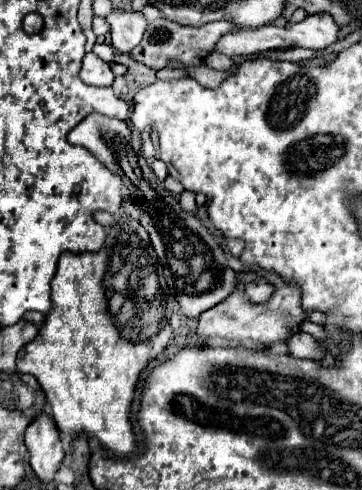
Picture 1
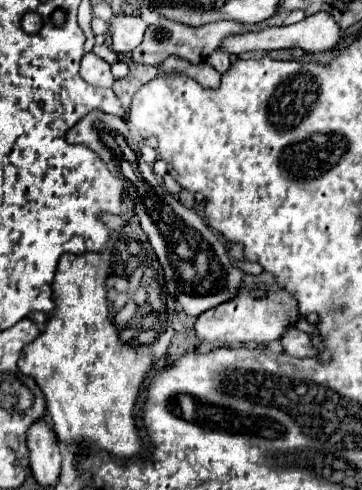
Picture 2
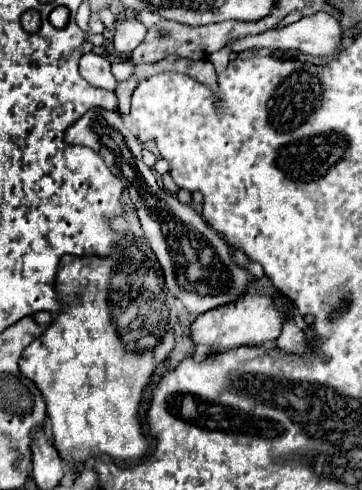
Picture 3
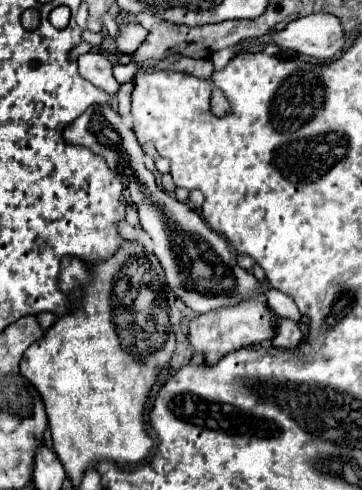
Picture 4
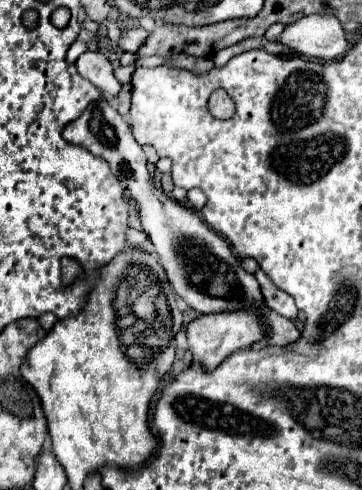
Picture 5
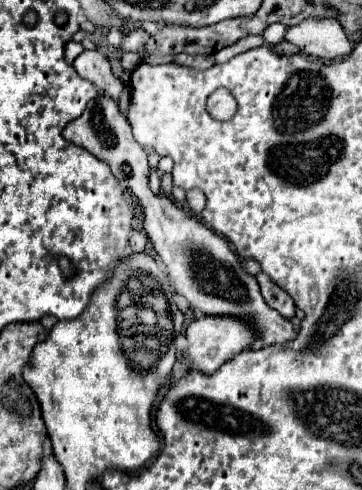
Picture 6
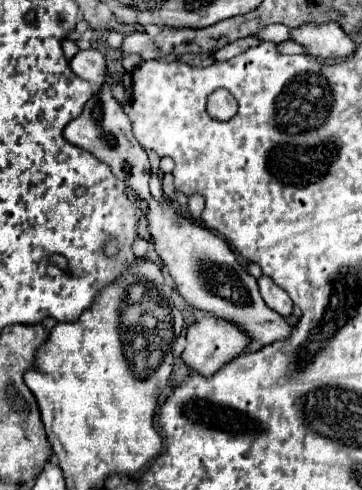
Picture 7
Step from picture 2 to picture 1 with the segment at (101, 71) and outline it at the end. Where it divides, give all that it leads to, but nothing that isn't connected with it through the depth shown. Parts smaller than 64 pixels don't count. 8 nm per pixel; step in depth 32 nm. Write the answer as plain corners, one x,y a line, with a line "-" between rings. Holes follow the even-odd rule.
88,52
84,56
80,78
92,86
112,86
112,82
114,82
114,74
112,74
110,64
100,60
94,52

